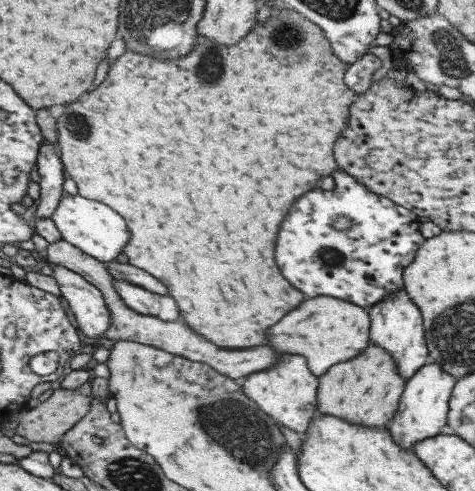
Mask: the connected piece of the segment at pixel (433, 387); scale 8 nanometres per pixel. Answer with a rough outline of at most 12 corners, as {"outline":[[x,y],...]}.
{"outline":[[432,361],[406,380],[393,423],[405,452],[446,432],[455,377]]}

